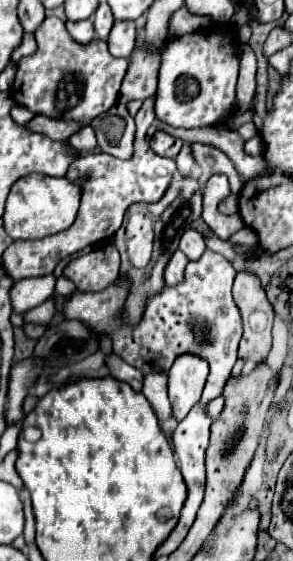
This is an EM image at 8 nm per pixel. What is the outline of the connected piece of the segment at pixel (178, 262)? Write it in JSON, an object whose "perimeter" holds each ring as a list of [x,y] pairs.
{"perimeter":[[[177,250],[173,254],[173,260],[169,260],[167,264],[167,272],[165,272],[165,284],[167,286],[177,286],[185,280],[185,266],[187,266],[189,258],[185,254],[181,254],[181,250]]]}

